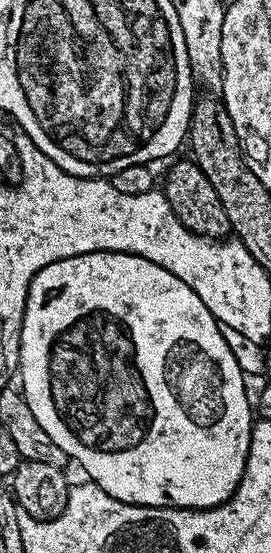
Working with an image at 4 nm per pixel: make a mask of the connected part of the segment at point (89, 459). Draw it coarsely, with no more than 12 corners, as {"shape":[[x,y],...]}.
{"shape":[[43,266],[20,391],[111,498],[214,508],[255,408],[199,294]]}

